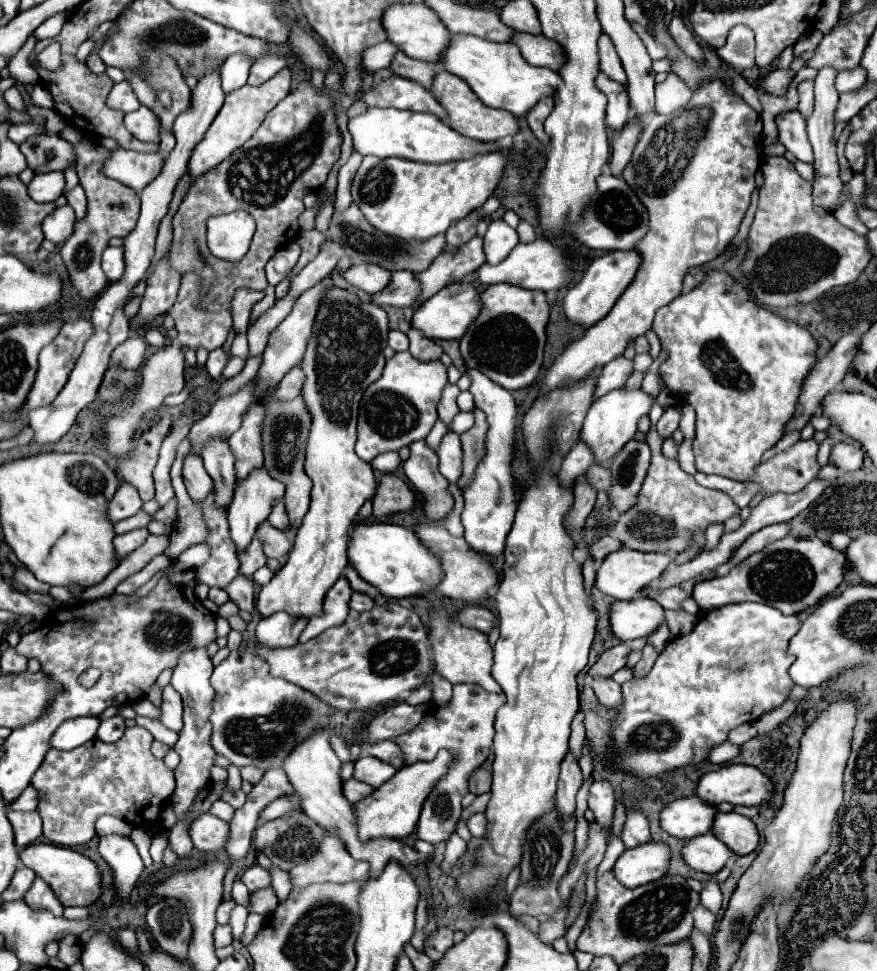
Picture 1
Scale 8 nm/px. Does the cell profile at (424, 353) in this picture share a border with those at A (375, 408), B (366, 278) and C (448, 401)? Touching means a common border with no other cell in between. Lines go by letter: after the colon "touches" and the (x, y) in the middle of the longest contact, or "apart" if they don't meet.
A: touches (419, 359)
B: apart
C: apart

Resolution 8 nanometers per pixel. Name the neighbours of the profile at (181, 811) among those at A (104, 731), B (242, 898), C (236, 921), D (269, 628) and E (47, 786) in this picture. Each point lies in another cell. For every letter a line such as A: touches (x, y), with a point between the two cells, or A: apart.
A: apart
B: apart
C: apart
D: apart
E: touches (174, 787)

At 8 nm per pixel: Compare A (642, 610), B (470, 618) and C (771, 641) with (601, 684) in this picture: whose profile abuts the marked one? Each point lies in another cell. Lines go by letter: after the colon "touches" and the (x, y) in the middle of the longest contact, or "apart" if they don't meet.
A: apart
B: apart
C: touches (621, 697)

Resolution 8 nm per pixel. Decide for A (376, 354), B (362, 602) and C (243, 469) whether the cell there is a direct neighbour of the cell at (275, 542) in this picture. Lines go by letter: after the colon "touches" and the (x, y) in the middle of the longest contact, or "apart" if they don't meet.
A: touches (289, 550)
B: apart
C: apart

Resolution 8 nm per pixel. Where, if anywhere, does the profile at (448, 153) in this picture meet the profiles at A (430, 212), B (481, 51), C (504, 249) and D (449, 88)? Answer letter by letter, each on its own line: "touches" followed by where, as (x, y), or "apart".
A: touches (430, 162)
B: apart
C: apart
D: touches (468, 137)

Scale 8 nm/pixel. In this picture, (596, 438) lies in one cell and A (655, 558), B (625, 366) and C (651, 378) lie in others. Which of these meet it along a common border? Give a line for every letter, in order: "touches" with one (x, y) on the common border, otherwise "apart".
A: apart
B: touches (609, 391)
C: touches (648, 393)

